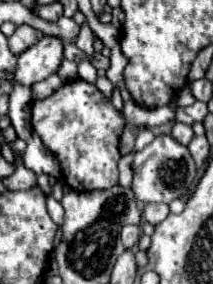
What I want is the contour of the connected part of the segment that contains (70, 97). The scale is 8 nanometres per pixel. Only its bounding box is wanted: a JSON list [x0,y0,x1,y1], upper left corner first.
[32,79,124,191]

